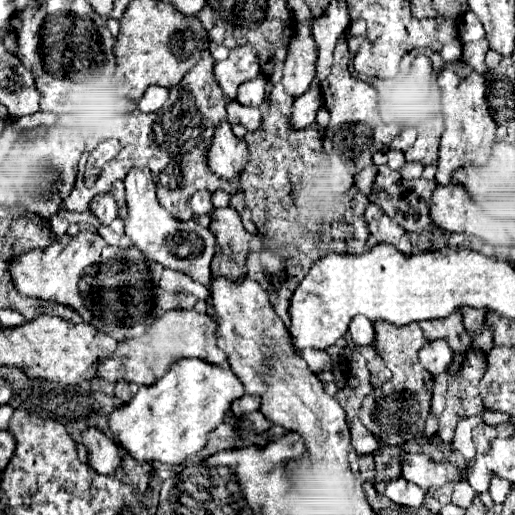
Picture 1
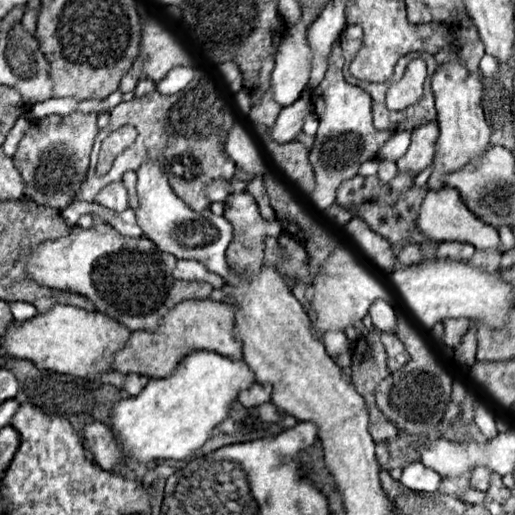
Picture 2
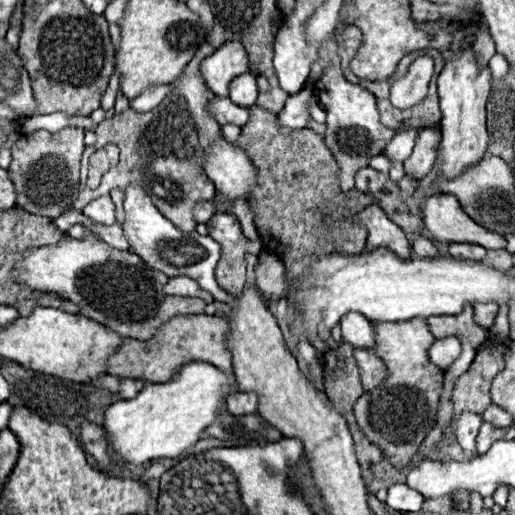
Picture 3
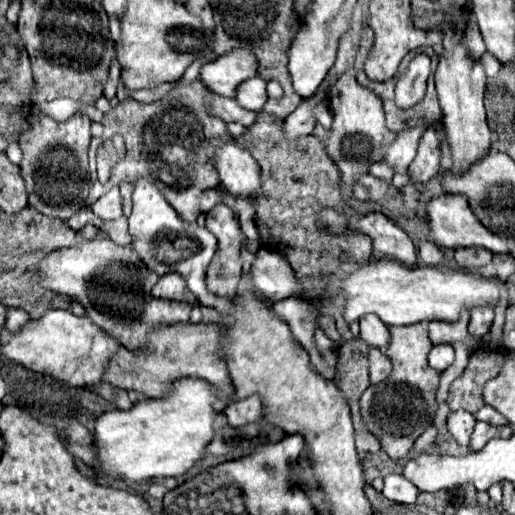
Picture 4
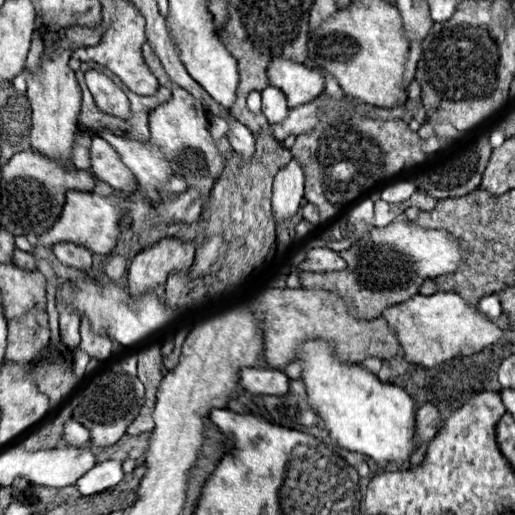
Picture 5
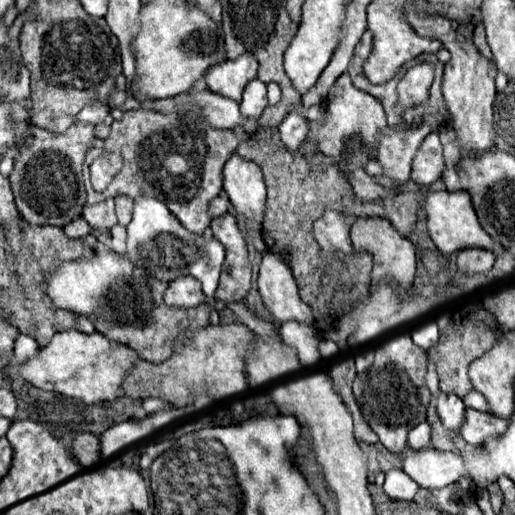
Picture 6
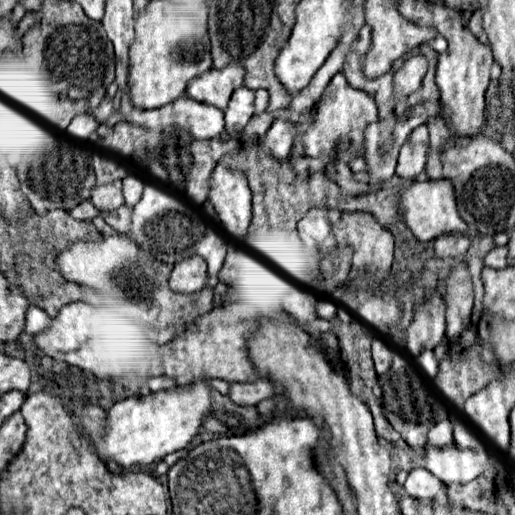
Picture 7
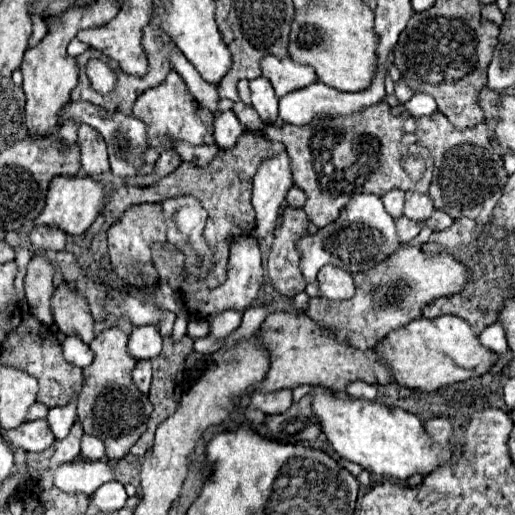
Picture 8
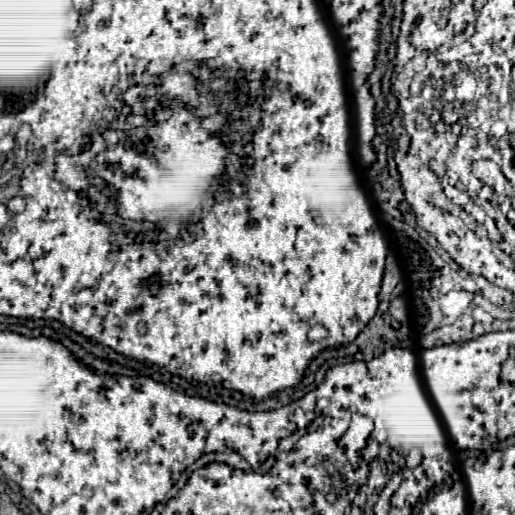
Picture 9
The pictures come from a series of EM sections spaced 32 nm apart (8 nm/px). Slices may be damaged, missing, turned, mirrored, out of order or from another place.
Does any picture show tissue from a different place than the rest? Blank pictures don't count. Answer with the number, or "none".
9

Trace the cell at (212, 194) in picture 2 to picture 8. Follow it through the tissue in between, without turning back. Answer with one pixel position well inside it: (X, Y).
(294, 198)

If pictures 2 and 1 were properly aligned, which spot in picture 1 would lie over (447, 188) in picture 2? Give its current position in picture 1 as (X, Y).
(453, 183)

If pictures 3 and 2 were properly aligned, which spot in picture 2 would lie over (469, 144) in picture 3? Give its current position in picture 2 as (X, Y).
(469, 136)

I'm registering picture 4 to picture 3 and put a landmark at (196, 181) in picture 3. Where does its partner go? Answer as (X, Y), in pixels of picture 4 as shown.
(202, 169)

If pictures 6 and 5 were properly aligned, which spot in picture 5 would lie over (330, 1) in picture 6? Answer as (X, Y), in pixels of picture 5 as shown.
(180, 13)

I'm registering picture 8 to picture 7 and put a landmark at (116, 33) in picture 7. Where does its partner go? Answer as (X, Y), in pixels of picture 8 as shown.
(395, 23)

